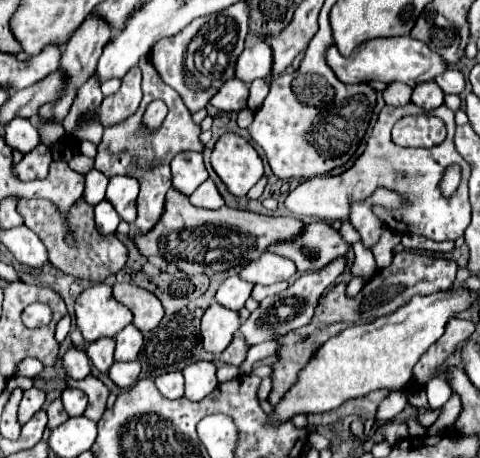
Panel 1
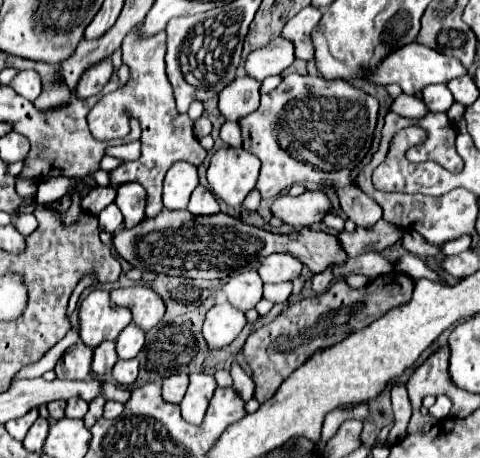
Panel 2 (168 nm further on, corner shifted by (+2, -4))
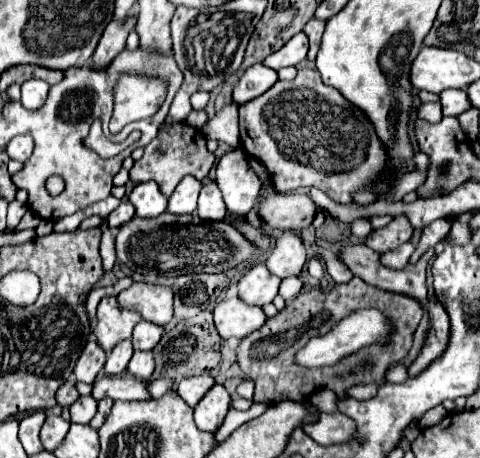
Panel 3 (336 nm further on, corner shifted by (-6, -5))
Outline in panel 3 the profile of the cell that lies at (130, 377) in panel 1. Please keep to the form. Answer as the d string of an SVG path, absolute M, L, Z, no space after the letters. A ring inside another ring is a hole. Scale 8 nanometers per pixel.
M134 352L126 370L128 370L128 374L132 374L138 380L148 380L152 370L154 370L152 352Z

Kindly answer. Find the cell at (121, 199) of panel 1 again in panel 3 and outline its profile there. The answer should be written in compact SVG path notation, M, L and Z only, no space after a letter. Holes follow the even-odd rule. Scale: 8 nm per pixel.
M144 182L144 184L138 184L132 194L130 194L130 204L136 208L136 216L138 218L154 218L154 216L160 216L164 210L166 210L166 198L160 194L160 188L156 182Z

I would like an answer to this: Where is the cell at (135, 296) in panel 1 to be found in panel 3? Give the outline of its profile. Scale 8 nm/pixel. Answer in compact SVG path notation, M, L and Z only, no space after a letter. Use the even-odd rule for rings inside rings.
M132 284L118 294L118 302L126 310L136 310L144 320L164 326L172 320L172 290L168 286Z

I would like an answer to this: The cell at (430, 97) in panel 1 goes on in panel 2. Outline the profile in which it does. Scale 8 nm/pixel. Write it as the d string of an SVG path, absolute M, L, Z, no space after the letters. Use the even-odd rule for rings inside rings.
M432 85L426 87L422 93L424 93L424 103L432 113L448 111L454 103L454 97L446 85Z

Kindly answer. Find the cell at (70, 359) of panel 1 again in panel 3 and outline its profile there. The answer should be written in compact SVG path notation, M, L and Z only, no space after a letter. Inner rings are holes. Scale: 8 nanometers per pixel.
M88 342L76 362L76 368L74 368L74 376L76 380L80 382L86 382L86 384L92 384L98 376L98 372L102 370L106 362L106 354L104 350L96 344L96 342Z

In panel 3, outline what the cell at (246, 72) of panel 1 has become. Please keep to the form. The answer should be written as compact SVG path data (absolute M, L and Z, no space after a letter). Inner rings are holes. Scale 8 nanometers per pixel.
M304 32L292 36L278 52L270 54L264 64L272 70L280 70L280 68L286 68L286 66L296 66L298 62L302 62L306 58L306 52L308 52L308 38Z

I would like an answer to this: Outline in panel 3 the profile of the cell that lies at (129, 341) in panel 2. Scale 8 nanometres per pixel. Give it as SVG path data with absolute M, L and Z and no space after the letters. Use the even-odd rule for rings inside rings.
M140 320L136 326L134 326L134 332L132 332L132 346L134 350L152 350L158 340L162 336L162 328L152 324L152 322L146 322L146 320Z

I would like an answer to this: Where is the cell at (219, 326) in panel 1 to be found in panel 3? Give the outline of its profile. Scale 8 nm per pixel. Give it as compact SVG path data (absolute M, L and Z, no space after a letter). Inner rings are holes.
M238 298L224 300L214 308L214 324L218 334L224 340L228 338L242 340L244 336L258 330L264 322L266 322L266 316L262 308L248 306Z

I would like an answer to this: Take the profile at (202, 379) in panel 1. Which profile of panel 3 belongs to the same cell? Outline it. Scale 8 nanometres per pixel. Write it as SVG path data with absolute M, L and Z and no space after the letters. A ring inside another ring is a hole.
M214 384L194 408L194 422L200 430L214 432L222 422L230 406L230 394L222 384Z

